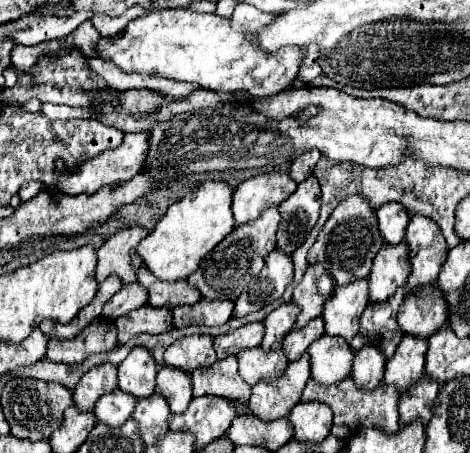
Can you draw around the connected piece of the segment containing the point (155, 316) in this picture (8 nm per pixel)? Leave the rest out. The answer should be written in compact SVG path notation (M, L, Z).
M142 307L134 313L128 313L120 319L114 321L116 329L118 329L118 345L124 345L128 339L140 335L140 333L150 333L150 335L158 335L164 331L172 329L172 311L166 307Z

